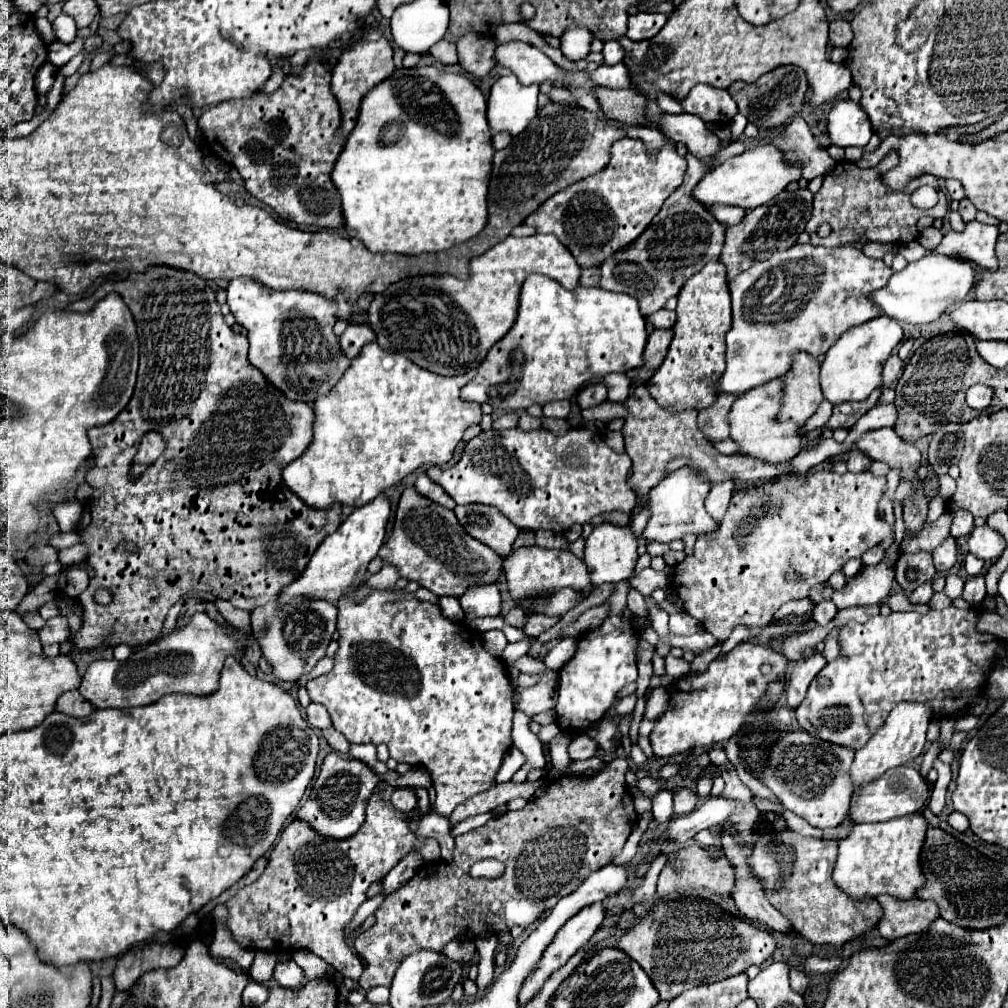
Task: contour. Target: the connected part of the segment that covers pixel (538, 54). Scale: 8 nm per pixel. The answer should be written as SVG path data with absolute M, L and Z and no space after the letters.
M505 42L495 50L495 58L501 66L513 70L523 84L541 84L549 80L553 86L561 86L559 66L545 56L539 48L525 42Z

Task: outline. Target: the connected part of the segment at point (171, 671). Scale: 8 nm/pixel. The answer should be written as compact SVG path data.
M197 612L189 624L173 634L149 644L145 650L133 652L125 662L99 660L93 662L79 686L79 692L97 710L105 708L137 708L149 706L165 694L193 694L207 696L217 690L217 678L221 674L225 656L241 658L255 638L235 626L227 630L213 620L207 612Z

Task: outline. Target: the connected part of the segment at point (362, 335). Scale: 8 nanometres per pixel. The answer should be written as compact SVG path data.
M351 324L345 334L341 336L341 350L347 354L347 358L357 358L365 344L375 342L375 332L369 324Z

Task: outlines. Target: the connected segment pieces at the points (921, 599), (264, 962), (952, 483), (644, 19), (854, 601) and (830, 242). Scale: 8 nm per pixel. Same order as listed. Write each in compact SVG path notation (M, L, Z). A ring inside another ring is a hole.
M925 582L925 584L921 584L917 590L913 590L913 592L911 592L909 600L911 600L913 604L925 604L925 602L929 602L929 600L931 600L931 596L933 596L931 582Z
M257 950L257 952L255 952L253 966L249 968L249 976L251 976L251 980L253 980L253 982L259 982L259 984L269 982L275 964L277 964L277 956L275 956L275 954Z
M948 474L941 475L939 479L939 494L947 501L956 490L956 481Z
M639 12L635 16L629 16L629 30L627 30L627 38L639 42L639 40L649 40L653 38L667 22L665 14L647 14L647 12Z
M883 558L875 566L865 566L853 576L843 590L833 592L833 604L837 610L861 606L861 604L883 604L891 592L895 580L895 562Z
M885 156L875 168L859 169L851 162L839 162L837 168L823 178L821 190L815 194L813 202L813 214L811 220L807 222L807 232L811 234L811 244L821 244L821 246L845 246L851 242L857 242L859 238L867 238L871 242L893 242L893 244L907 244L917 240L917 220L921 216L933 216L933 218L943 218L949 210L949 202L945 194L939 194L937 206L929 210L919 210L911 204L911 194L917 188L926 184L931 185L937 191L940 190L938 179L930 174L923 174L911 181L903 190L891 190L883 184L882 176L887 171L898 165L898 156ZM827 222L831 224L831 234L827 238L817 236L817 228Z

